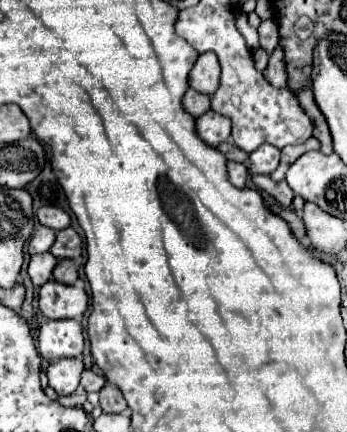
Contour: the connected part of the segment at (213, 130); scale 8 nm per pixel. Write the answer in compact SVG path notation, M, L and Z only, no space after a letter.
M213 109L203 113L195 119L195 131L197 135L211 147L217 147L219 143L227 141L231 135L231 121Z

